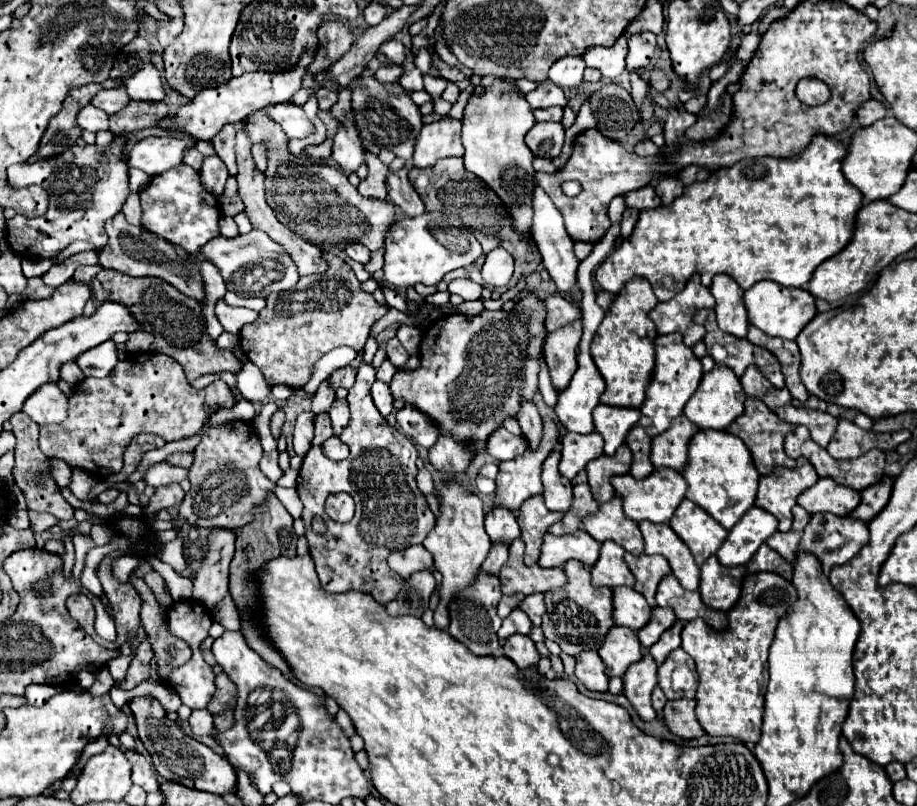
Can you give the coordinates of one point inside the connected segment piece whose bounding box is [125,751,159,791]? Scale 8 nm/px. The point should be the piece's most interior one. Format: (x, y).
(143, 775)

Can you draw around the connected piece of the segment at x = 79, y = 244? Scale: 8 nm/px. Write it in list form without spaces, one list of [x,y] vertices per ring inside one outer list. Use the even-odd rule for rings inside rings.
[[[75,241],[72,244],[70,244],[67,248],[65,248],[62,252],[60,252],[57,256],[54,257],[54,264],[59,264],[63,263],[65,259],[68,259],[74,254],[87,251],[87,250],[92,250],[92,251],[97,251],[93,245],[90,243],[87,243],[85,241]]]

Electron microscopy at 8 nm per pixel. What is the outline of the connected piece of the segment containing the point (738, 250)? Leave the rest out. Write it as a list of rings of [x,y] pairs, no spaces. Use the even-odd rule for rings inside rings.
[[[817,135],[797,157],[743,159],[729,169],[713,171],[707,181],[685,187],[673,205],[643,209],[633,235],[599,265],[599,285],[609,293],[617,293],[629,279],[645,277],[653,285],[659,301],[673,299],[693,273],[701,275],[705,287],[711,285],[717,273],[731,275],[741,289],[749,289],[763,279],[785,287],[803,287],[825,259],[837,255],[851,241],[855,231],[855,217],[863,205],[863,195],[841,173],[845,157],[847,147],[841,141]]]

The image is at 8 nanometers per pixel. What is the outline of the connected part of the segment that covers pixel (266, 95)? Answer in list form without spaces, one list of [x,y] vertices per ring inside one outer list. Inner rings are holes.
[[[305,51],[301,61],[297,63],[297,67],[293,67],[291,71],[285,71],[285,73],[263,73],[263,71],[243,73],[241,77],[233,77],[231,81],[227,81],[219,87],[199,91],[195,95],[195,99],[191,99],[191,103],[179,107],[179,113],[173,117],[177,123],[171,121],[171,123],[161,125],[161,127],[169,129],[169,131],[189,133],[195,139],[211,141],[213,135],[217,135],[221,131],[221,127],[225,127],[227,123],[237,123],[237,121],[245,119],[249,113],[257,111],[257,109],[265,109],[267,105],[289,103],[291,97],[295,95],[295,91],[301,89],[305,69],[311,61],[313,61],[313,55],[309,51]]]

